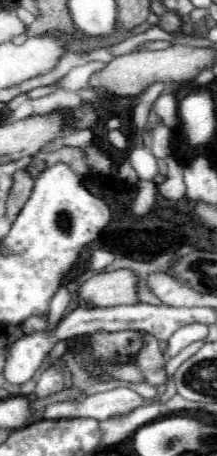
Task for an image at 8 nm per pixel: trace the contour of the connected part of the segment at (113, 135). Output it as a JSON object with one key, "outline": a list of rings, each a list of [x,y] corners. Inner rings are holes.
{"outline":[[[108,130],[106,138],[108,138],[108,142],[110,142],[110,146],[112,146],[114,150],[118,150],[118,152],[128,150],[128,138],[126,138],[120,130]]]}

